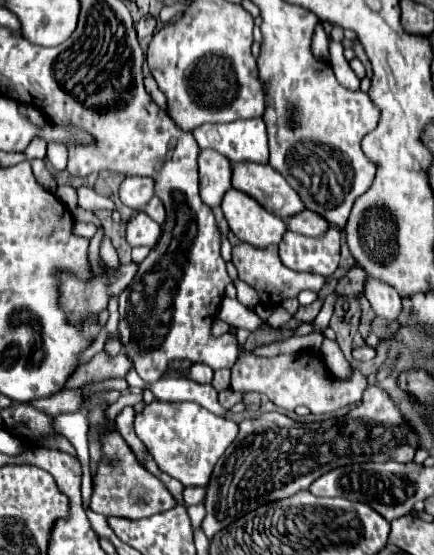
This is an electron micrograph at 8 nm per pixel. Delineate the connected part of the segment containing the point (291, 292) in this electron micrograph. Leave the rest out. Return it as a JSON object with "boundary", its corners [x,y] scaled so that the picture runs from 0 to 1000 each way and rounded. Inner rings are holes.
{"boundary":[[[553,440],[535,450],[535,472],[548,486],[548,497],[553,505],[562,505],[567,512],[576,512],[604,548],[613,548],[618,555],[641,555],[654,541],[664,537],[677,537],[687,533],[696,523],[724,523],[724,526],[737,526],[737,519],[747,515],[751,501],[747,497],[733,497],[733,494],[714,494],[714,490],[682,490],[682,486],[668,486],[650,476],[645,461],[641,461],[641,443],[622,443],[622,447],[585,447],[576,440]]]}

